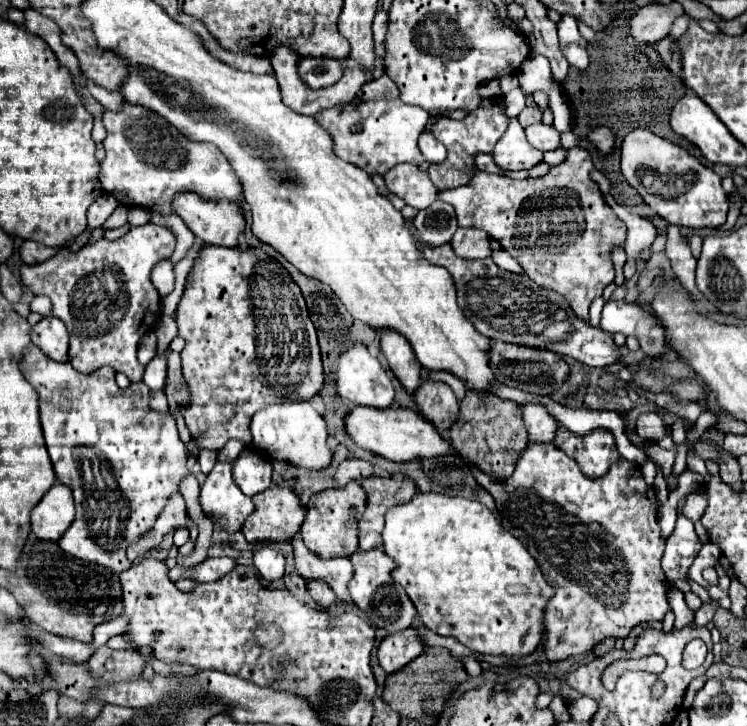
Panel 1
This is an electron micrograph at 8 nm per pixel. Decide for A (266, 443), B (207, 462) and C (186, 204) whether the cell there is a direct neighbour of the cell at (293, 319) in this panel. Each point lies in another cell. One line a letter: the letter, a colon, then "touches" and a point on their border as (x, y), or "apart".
A: touches (265, 406)
B: touches (210, 449)
C: touches (221, 245)

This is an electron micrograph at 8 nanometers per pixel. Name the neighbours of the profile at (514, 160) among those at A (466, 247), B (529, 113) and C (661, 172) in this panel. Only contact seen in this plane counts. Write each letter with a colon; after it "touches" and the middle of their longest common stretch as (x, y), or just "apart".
A: apart
B: touches (520, 123)
C: apart

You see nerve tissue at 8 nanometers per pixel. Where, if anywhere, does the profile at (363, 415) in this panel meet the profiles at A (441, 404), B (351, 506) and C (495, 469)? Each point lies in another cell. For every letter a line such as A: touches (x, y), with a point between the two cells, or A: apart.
A: touches (430, 422)
B: apart
C: touches (450, 444)

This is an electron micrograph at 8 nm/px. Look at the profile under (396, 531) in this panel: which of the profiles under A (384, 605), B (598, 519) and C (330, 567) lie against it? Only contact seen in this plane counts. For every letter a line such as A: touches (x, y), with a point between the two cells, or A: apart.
A: touches (397, 584)
B: touches (537, 565)
C: apart

